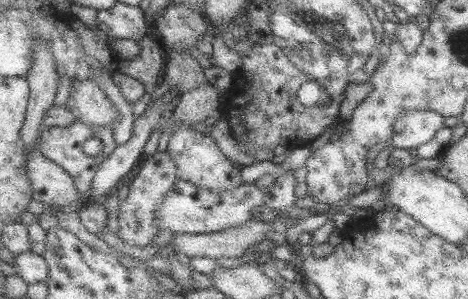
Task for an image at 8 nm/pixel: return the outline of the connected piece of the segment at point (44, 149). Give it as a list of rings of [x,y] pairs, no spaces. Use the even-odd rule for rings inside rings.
[[[76,121],[73,125],[69,126],[53,126],[49,129],[44,129],[40,136],[40,144],[38,145],[39,150],[47,158],[62,166],[73,177],[75,187],[81,193],[83,201],[91,193],[93,178],[98,173],[100,165],[105,162],[105,159],[109,158],[109,155],[113,154],[117,147],[118,144],[115,143],[115,138],[113,138],[113,128],[111,126],[89,126],[80,121]],[[89,138],[99,138],[102,141],[104,147],[98,155],[89,156],[83,153],[83,144]]]

